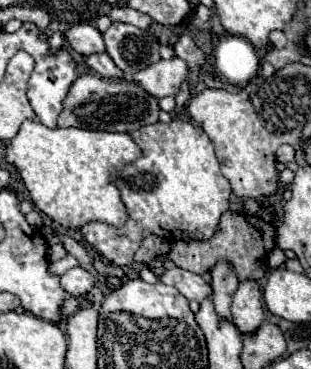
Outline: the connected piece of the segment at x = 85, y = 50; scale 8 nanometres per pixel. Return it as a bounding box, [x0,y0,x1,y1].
[64,23,106,55]

